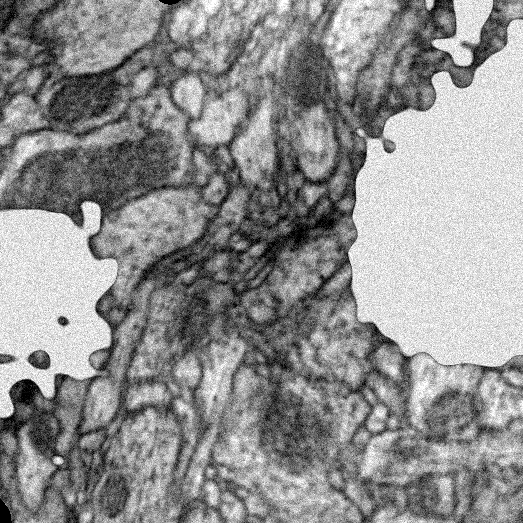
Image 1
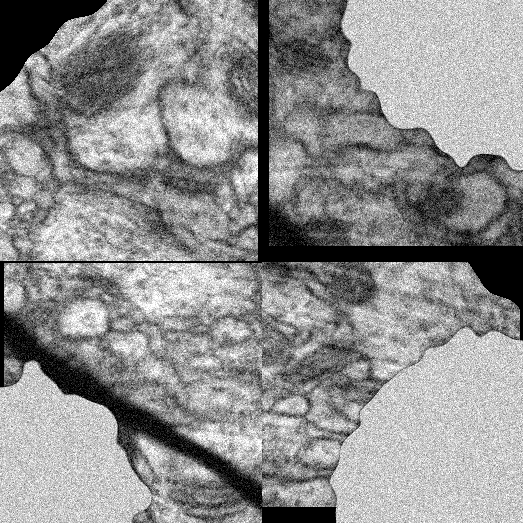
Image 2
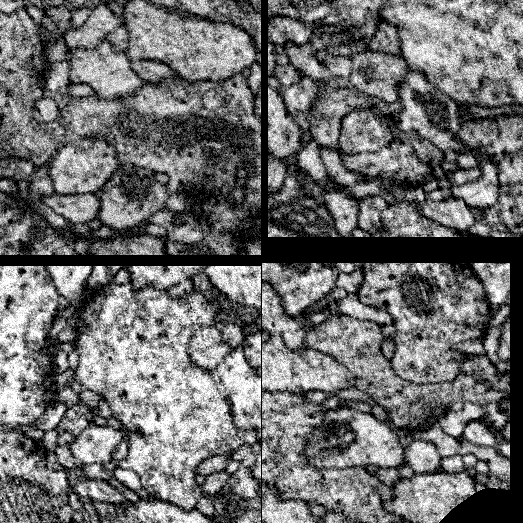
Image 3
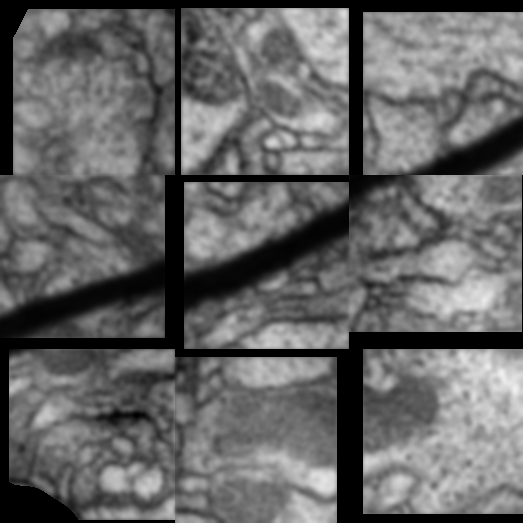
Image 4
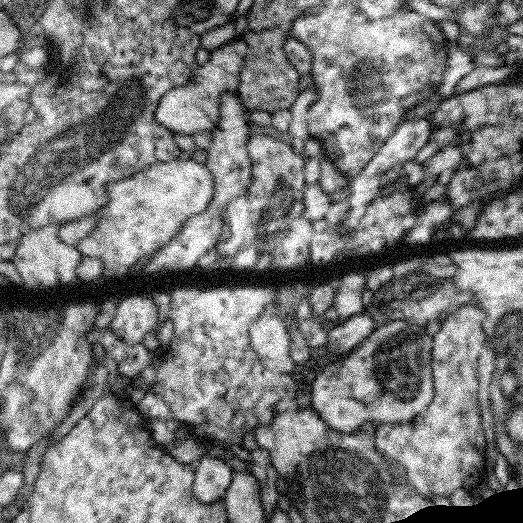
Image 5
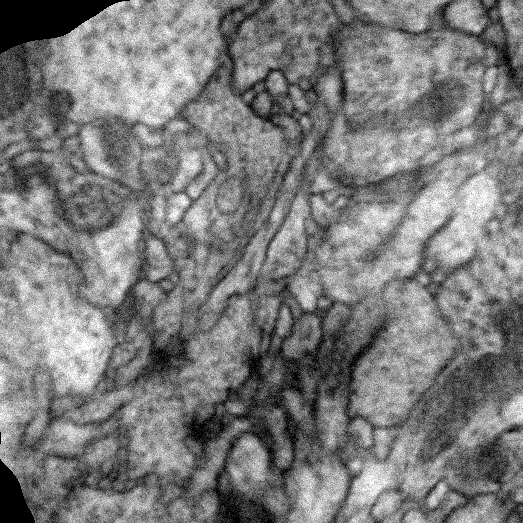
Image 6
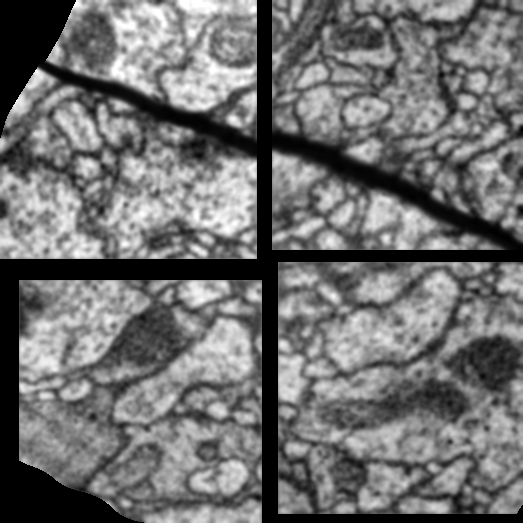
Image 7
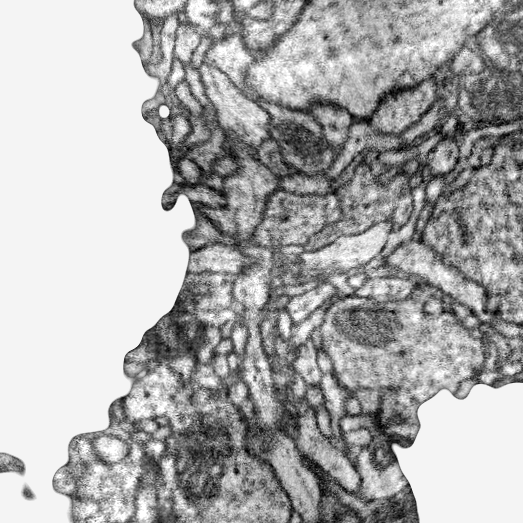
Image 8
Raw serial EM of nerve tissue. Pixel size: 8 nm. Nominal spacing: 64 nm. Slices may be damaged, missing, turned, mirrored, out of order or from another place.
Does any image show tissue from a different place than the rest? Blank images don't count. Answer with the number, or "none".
8

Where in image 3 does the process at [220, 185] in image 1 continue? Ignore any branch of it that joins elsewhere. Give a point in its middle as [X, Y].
[120, 37]

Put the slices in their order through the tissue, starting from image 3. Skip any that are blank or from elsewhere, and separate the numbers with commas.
3, 5, 2, 7, 6, 4, 1

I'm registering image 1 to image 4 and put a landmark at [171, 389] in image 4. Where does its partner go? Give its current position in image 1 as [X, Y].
[228, 116]

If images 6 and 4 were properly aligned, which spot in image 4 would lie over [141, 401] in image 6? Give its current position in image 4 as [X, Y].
[93, 250]

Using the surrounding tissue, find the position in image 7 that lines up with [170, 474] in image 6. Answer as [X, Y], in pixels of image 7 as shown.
[112, 249]

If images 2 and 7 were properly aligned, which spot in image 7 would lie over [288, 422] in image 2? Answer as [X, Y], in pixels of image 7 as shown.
[318, 91]

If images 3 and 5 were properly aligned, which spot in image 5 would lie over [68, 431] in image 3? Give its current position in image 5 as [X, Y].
[124, 352]

